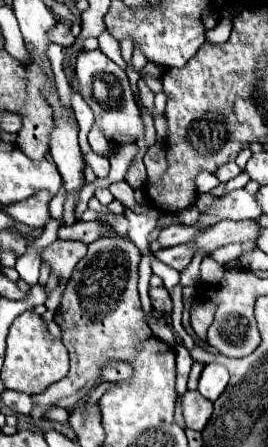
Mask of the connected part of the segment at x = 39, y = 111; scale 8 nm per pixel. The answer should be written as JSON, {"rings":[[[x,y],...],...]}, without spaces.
{"rings":[[[29,64],[25,68],[25,74],[27,74],[27,102],[25,102],[25,108],[19,112],[23,126],[19,130],[17,146],[29,158],[41,160],[43,154],[49,150],[53,110],[49,104],[45,104],[45,98],[43,98],[43,84],[45,84],[43,72],[35,64]]]}

